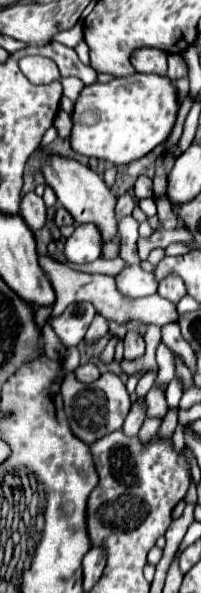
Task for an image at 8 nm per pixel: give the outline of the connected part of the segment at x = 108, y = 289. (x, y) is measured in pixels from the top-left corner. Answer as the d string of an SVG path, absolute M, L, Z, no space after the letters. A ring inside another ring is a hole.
M40 255L38 263L44 269L46 277L50 279L50 283L52 283L52 287L56 291L56 305L54 305L50 317L58 317L72 303L90 301L96 307L98 315L102 315L106 321L114 321L118 325L126 325L126 321L146 321L150 325L162 327L162 325L168 325L168 321L178 321L176 305L172 301L166 301L164 297L158 297L158 293L154 293L150 297L142 297L138 301L126 301L126 297L122 297L122 293L118 293L116 281L114 281L112 275L82 273L82 271L76 271L76 269L56 261L50 255Z

